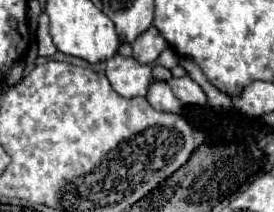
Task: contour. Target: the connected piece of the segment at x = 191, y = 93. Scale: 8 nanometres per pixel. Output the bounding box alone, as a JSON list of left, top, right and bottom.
[168,76,208,106]

